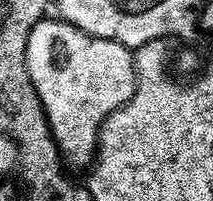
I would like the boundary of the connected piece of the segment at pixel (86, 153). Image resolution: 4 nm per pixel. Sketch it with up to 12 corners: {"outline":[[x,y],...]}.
{"outline":[[60,18],[27,70],[66,165],[92,165],[134,53]]}

